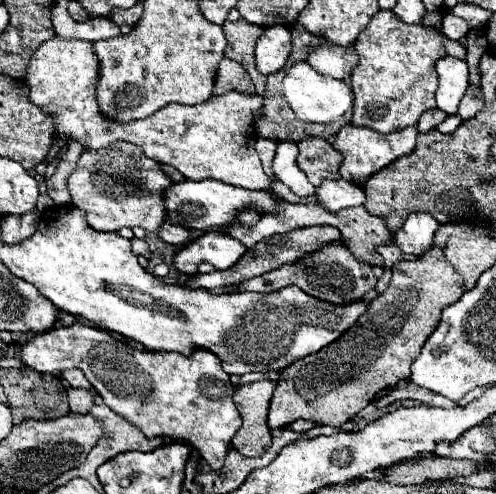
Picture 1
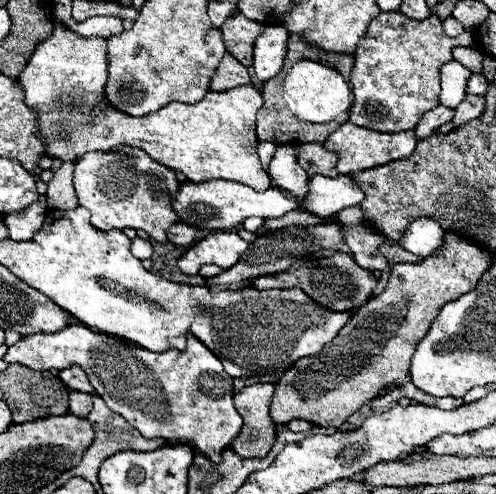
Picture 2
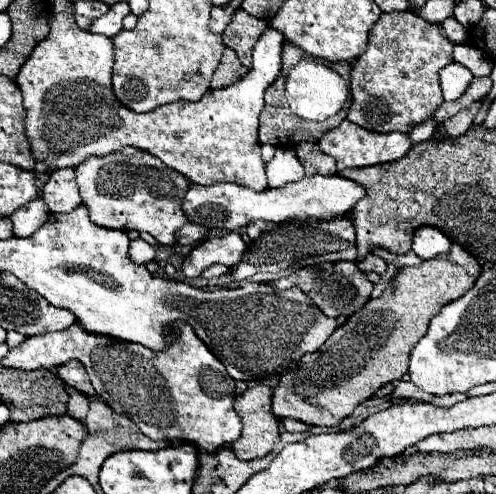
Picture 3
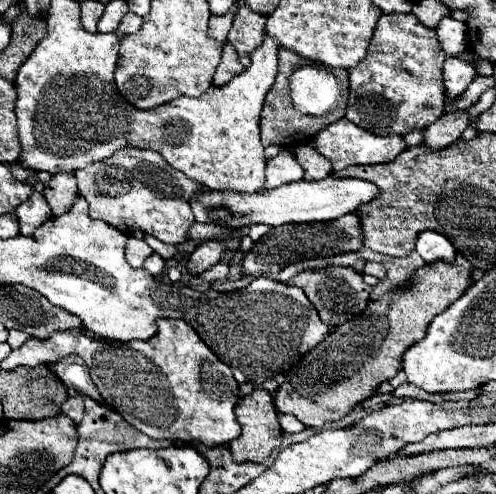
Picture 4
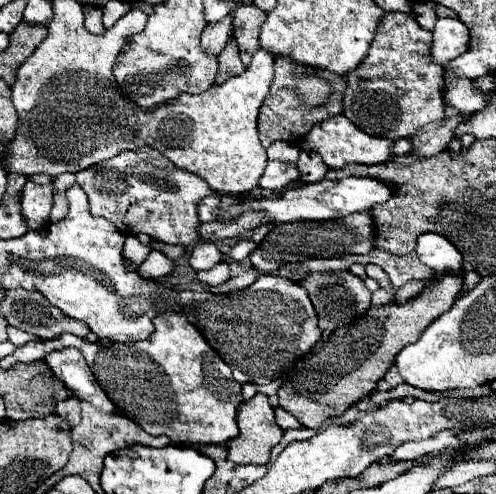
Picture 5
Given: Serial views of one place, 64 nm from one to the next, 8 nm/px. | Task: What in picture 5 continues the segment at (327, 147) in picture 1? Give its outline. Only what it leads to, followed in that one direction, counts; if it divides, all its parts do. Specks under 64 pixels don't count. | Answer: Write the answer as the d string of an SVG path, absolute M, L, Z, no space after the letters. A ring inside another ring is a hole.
M300 150L298 168L306 182L320 182L326 178L328 172L328 166L322 162L322 158L316 152L308 152L308 150Z

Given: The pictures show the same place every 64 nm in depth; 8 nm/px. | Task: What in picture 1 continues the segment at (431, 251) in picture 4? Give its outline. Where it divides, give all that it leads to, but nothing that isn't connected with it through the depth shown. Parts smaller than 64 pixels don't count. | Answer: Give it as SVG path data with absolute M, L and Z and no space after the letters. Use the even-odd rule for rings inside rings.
M414 212L394 234L394 242L408 254L424 254L434 240L438 222L426 212Z

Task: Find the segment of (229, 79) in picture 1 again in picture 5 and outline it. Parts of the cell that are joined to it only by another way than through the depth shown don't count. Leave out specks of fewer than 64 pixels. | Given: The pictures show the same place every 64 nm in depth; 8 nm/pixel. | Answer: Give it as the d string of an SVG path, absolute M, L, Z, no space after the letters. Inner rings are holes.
M228 40L226 48L218 56L218 64L220 66L218 66L218 74L216 74L216 84L224 84L224 80L228 80L228 78L238 76L238 74L244 72L244 64L240 62L236 42Z

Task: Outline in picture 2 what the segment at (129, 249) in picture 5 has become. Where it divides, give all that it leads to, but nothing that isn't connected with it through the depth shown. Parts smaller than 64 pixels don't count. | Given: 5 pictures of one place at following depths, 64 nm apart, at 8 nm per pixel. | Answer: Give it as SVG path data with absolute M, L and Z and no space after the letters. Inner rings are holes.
M134 238L132 240L132 254L140 260L144 258L152 258L152 244L148 240L142 240L142 238Z

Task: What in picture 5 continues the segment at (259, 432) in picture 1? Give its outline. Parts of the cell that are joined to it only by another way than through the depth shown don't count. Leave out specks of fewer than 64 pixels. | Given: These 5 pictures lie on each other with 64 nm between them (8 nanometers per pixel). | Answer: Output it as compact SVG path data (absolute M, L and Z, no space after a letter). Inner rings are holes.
M256 394L252 400L242 402L238 408L240 436L228 442L228 458L236 464L268 464L270 450L282 440L282 428L274 422L274 408L266 394Z

